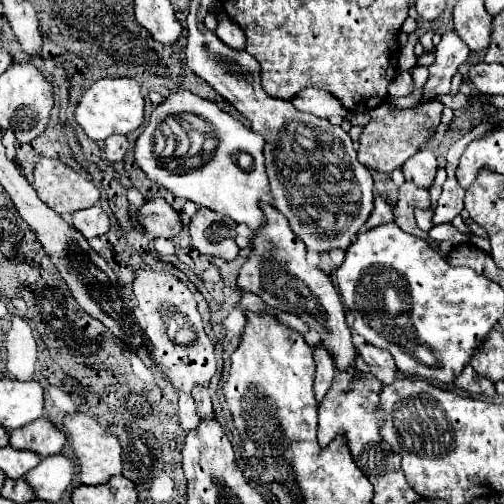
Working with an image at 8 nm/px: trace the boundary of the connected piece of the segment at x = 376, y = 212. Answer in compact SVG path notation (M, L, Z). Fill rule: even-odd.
M376 197L376 199L374 199L372 215L368 217L368 223L366 223L364 227L366 227L366 229L372 229L372 227L376 227L376 225L390 223L392 219L394 219L394 215L392 215L392 207L390 207L386 201L382 201L380 197Z

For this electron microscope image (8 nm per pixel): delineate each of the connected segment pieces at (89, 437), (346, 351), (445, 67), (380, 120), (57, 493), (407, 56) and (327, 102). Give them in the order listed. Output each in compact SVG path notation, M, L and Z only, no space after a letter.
M84 413L76 415L66 415L64 417L66 425L66 435L70 439L70 445L78 457L80 463L80 481L84 485L100 485L108 483L112 475L122 475L124 473L124 459L122 459L122 445L120 439L114 433L108 433L100 423L96 423L92 417Z
M266 201L262 207L266 223L252 239L252 253L238 273L238 287L262 297L268 307L300 317L304 323L308 323L310 329L320 335L322 345L328 347L328 351L334 355L338 369L352 367L356 359L356 349L344 319L342 299L336 293L330 277L320 269L308 265L304 241L292 233L284 215L280 215L280 211L276 211L276 207Z
M448 31L442 35L442 41L434 49L434 63L430 69L430 79L424 85L424 99L434 99L436 95L450 93L450 81L458 67L468 61L470 49L468 45L456 35L454 31Z
M428 101L424 105L418 105L416 109L402 109L402 111L390 111L388 103L382 103L380 107L370 111L370 123L362 127L360 139L358 139L358 159L364 167L380 171L380 173L392 173L394 169L402 167L406 159L410 159L422 143L430 141L434 137L434 129L440 123L442 113L440 101Z
M62 453L44 457L38 467L34 467L24 475L24 479L34 487L36 497L50 503L58 503L64 491L72 485L74 477L76 465L70 457Z
M414 32L408 35L407 44L401 48L398 57L398 66L402 71L410 72L415 66L417 57L414 54L414 47L419 43L419 38Z
M304 89L300 91L294 99L292 99L292 105L298 109L298 111L304 111L304 113L310 113L310 115L316 115L316 117L324 117L324 119L330 119L334 115L348 115L348 111L344 109L344 105L328 91L322 91L322 89Z

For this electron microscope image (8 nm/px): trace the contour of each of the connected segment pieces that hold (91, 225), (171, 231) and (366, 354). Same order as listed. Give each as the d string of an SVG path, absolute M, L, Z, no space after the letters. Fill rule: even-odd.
M100 205L82 209L82 211L74 211L72 215L74 215L74 227L86 239L102 235L102 227L110 227L110 217L106 215L106 211Z
M148 199L140 207L138 221L152 237L166 237L166 239L176 237L184 227L180 213L166 199Z
M368 343L360 345L358 351L364 357L364 361L368 363L368 369L382 381L384 386L394 381L398 371L396 371L396 363L392 363L392 355L388 355L388 351L380 351L380 347L372 347Z

